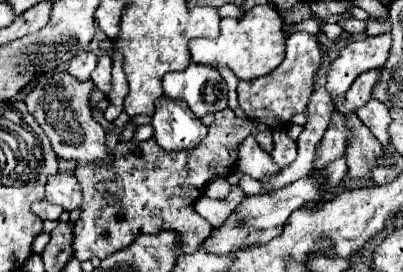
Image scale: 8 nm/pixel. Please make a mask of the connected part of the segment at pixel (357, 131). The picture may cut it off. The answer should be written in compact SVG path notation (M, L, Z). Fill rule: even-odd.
M354 113L348 115L348 119L352 119L352 129L354 129L352 143L346 149L348 175L354 177L358 183L370 183L372 181L372 175L370 175L372 173L372 165L380 157L382 145L372 135L372 131L368 131L368 127L364 127L356 119Z

